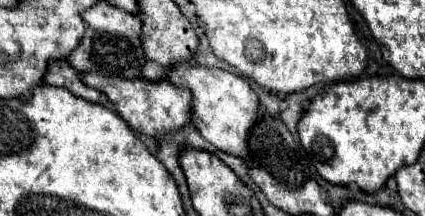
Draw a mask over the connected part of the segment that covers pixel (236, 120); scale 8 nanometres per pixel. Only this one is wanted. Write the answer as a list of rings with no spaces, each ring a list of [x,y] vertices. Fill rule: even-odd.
[[[196,63],[178,65],[170,71],[168,77],[168,81],[172,81],[174,85],[182,85],[192,91],[192,123],[202,133],[202,137],[216,149],[222,149],[236,157],[246,157],[246,137],[250,137],[250,125],[254,125],[254,117],[262,113],[258,95],[252,91],[248,81],[228,71],[208,69]]]

